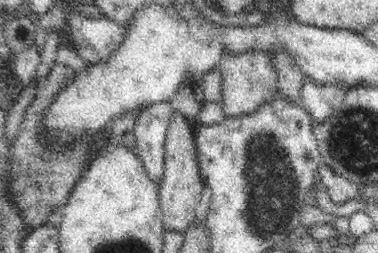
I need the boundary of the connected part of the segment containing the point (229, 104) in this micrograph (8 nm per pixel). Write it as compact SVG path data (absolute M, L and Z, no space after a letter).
M225 48L217 71L221 74L222 118L231 119L247 115L265 102L273 101L278 92L278 78L269 57L261 50L249 49L231 51Z

